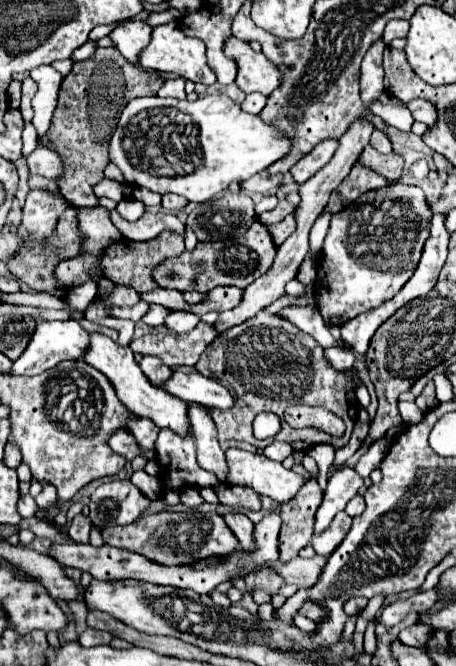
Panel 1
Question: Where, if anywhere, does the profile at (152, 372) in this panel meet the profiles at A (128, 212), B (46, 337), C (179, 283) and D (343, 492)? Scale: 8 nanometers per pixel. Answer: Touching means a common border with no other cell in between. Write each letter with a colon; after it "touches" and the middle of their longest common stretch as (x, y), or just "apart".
A: apart
B: apart
C: apart
D: apart

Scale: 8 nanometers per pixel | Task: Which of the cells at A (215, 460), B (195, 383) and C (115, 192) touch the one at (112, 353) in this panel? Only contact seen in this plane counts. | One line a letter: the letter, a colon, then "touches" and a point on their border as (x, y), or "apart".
A: touches (188, 418)
B: touches (175, 396)
C: apart

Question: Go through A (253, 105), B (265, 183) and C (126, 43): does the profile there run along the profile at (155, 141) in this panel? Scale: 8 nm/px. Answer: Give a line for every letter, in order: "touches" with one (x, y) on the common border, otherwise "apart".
A: touches (248, 111)
B: touches (251, 177)
C: apart

